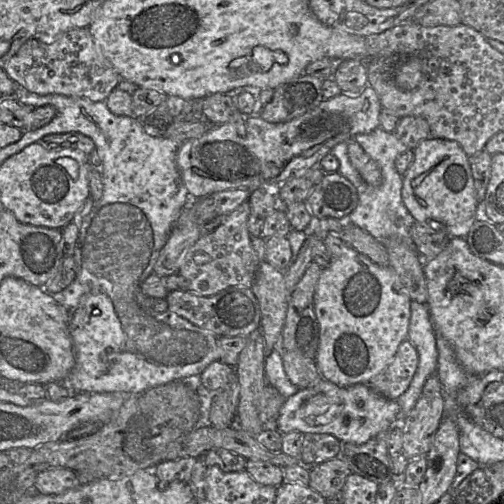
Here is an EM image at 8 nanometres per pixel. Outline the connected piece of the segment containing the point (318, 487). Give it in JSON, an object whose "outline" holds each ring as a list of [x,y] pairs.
{"outline":[[[336,457],[310,467],[309,473],[309,486],[328,500],[340,496],[351,471],[341,457]]]}

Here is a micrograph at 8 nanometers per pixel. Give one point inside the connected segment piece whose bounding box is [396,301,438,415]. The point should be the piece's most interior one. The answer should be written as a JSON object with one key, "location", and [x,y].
{"location":[421,334]}

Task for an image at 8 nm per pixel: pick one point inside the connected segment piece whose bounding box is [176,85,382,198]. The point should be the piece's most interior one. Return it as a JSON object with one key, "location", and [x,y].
{"location":[228,156]}

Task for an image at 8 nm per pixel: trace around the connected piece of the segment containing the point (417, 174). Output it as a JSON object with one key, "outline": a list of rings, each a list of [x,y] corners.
{"outline":[[[428,138],[421,141],[413,150],[412,163],[402,179],[402,200],[415,222],[432,229],[434,223],[441,223],[446,227],[449,239],[465,238],[478,216],[481,215],[481,203],[476,198],[469,157],[455,141],[438,138]]]}

